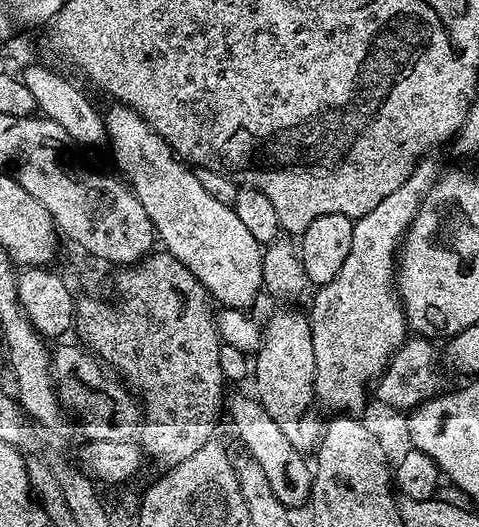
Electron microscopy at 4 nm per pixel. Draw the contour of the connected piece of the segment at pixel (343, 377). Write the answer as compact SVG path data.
M426 158L413 169L412 174L395 190L395 194L387 194L371 214L361 216L353 225L351 234L351 250L347 250L347 258L343 266L339 266L339 274L331 278L331 282L320 285L313 296L313 309L307 312L311 326L311 338L315 346L315 382L313 394L318 405L330 408L333 414L361 414L365 408L365 399L370 399L371 385L380 380L385 369L407 339L405 312L401 309L401 301L395 291L395 261L404 241L405 233L417 217L417 209L425 199L433 183L437 181L439 167L433 158Z

